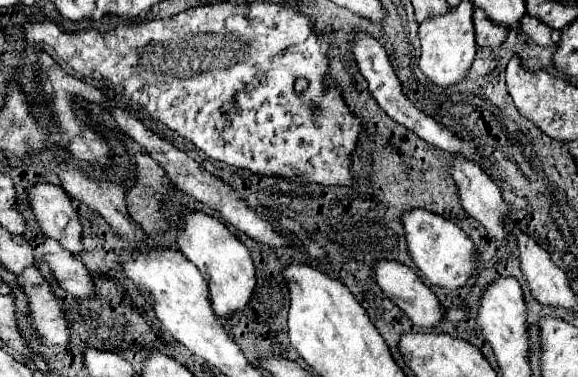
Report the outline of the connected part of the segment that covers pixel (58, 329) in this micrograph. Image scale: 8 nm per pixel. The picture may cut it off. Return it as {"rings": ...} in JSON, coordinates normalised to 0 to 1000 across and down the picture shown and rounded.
{"rings":[[[42,714],[31,729],[31,751],[42,761],[42,777],[55,820],[55,862],[73,905],[73,915],[118,915],[121,867],[114,846],[111,798],[100,793],[87,761],[87,745],[62,714]]]}

